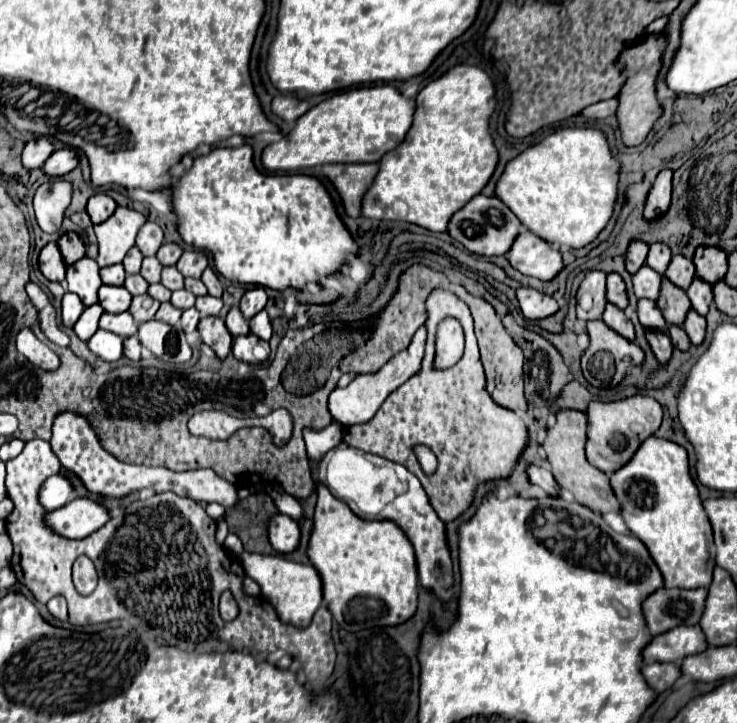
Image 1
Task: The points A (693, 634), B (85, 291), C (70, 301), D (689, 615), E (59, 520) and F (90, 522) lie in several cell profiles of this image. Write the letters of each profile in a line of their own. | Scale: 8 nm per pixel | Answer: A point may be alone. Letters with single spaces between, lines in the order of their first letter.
A
B
C
D
E F

